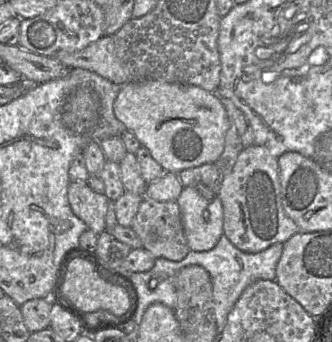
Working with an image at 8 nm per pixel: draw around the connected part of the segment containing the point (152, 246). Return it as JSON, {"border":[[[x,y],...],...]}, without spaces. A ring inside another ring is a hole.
{"border":[[[143,197],[137,214],[130,225],[142,242],[142,248],[149,251],[155,258],[166,258],[181,261],[189,253],[179,206],[176,201],[156,201]]]}

